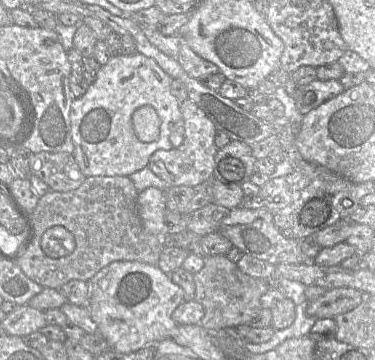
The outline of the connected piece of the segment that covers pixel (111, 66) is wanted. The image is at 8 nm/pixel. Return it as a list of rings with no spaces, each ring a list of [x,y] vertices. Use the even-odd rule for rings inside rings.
[[[136,52],[133,55],[118,55],[111,57],[108,62],[104,65],[101,65],[100,69],[98,70],[96,80],[90,84],[85,92],[85,94],[79,98],[75,98],[72,101],[71,108],[70,108],[70,124],[71,124],[71,135],[72,135],[72,142],[74,145],[73,156],[75,158],[76,163],[78,164],[80,170],[86,177],[91,176],[127,176],[143,169],[144,167],[148,167],[148,162],[151,155],[161,149],[161,150],[171,150],[173,148],[179,147],[184,138],[184,121],[182,114],[180,112],[180,103],[178,102],[177,98],[171,93],[171,82],[172,78],[157,64],[157,62],[147,57],[139,52]],[[144,105],[152,106],[158,116],[161,119],[161,126],[160,126],[160,135],[158,140],[144,143],[141,142],[137,136],[135,135],[133,125],[132,125],[132,114],[133,112]]]

